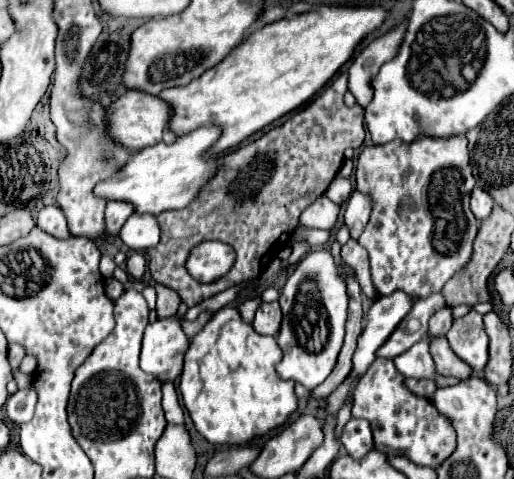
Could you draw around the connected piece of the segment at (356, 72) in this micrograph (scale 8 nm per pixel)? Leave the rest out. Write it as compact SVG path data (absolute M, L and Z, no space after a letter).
M408 17L400 25L396 25L388 33L384 33L382 37L370 41L350 61L350 67L348 67L348 73L350 73L348 89L354 93L356 103L360 107L366 107L372 101L372 95L374 95L372 79L378 75L380 67L386 61L394 59L394 55L398 53L400 43L404 41L404 35L406 35L406 27L408 27Z

